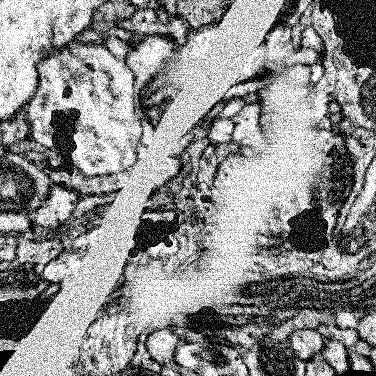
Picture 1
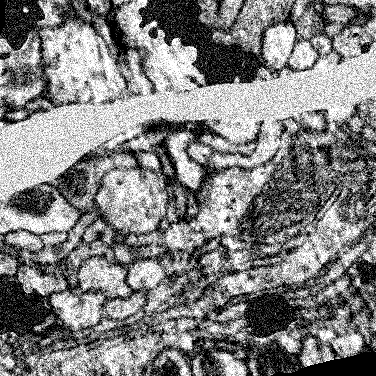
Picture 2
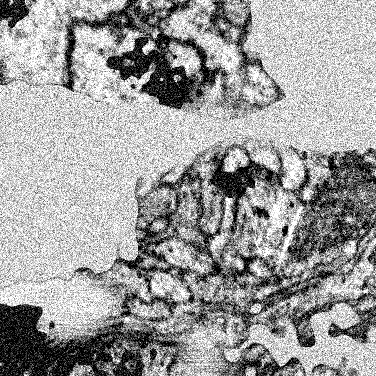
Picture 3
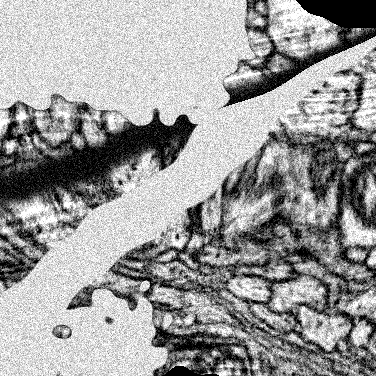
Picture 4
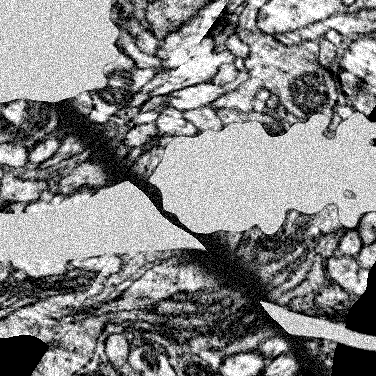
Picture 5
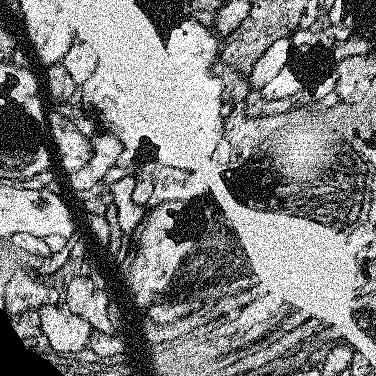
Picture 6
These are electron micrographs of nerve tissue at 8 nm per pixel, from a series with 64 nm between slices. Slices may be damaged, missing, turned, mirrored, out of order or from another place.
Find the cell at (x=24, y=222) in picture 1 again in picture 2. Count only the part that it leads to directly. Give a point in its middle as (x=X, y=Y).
(x=31, y=242)

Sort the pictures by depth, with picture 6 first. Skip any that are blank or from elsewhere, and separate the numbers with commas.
6, 2, 4, 3, 5, 1

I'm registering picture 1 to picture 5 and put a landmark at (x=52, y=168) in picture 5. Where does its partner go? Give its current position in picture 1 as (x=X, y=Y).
(x=66, y=232)

